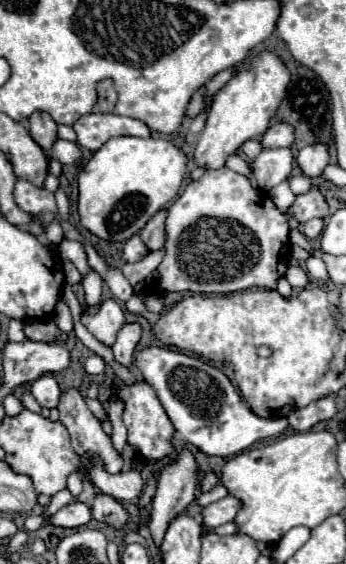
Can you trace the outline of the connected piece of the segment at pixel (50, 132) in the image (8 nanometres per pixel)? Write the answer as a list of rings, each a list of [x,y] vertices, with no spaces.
[[[35,112],[31,118],[29,118],[29,132],[31,132],[31,138],[43,148],[43,152],[47,154],[47,158],[51,156],[51,148],[57,140],[57,124],[53,122],[53,118],[49,114],[43,114],[43,112]]]

